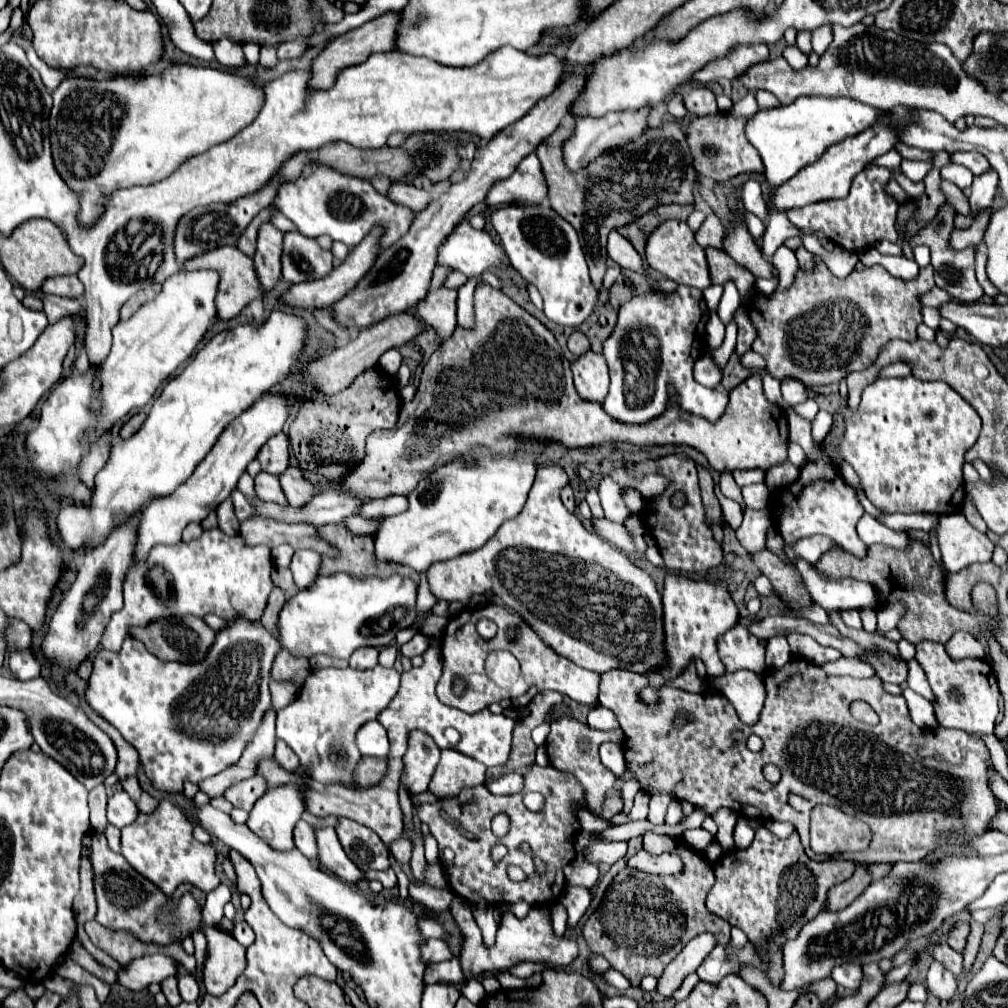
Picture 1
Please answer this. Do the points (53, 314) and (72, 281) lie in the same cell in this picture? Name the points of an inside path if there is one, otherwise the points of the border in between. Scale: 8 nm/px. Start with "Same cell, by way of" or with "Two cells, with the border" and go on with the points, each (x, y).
Two cells, with the border (41, 294), (50, 294), (65, 298), (83, 300)

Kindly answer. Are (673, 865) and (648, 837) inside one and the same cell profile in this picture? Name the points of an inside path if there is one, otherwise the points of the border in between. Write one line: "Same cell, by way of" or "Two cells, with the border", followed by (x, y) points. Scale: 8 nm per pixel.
Two cells, with the border (655, 874), (680, 874), (683, 869), (683, 861), (676, 854), (662, 853), (656, 856), (650, 855), (640, 847)

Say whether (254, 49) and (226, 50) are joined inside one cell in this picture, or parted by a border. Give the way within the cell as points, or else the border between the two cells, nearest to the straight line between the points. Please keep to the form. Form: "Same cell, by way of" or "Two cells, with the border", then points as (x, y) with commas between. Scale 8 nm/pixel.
Two cells, with the border (242, 45), (243, 52), (245, 54), (248, 64)

